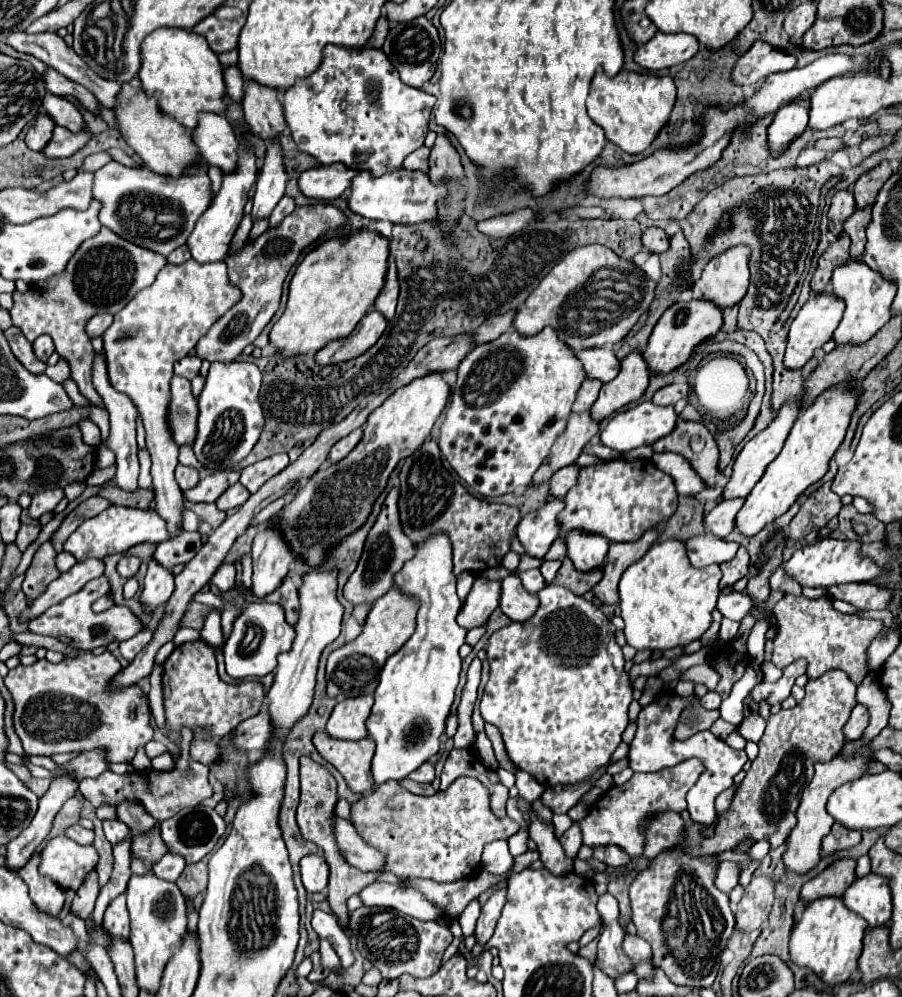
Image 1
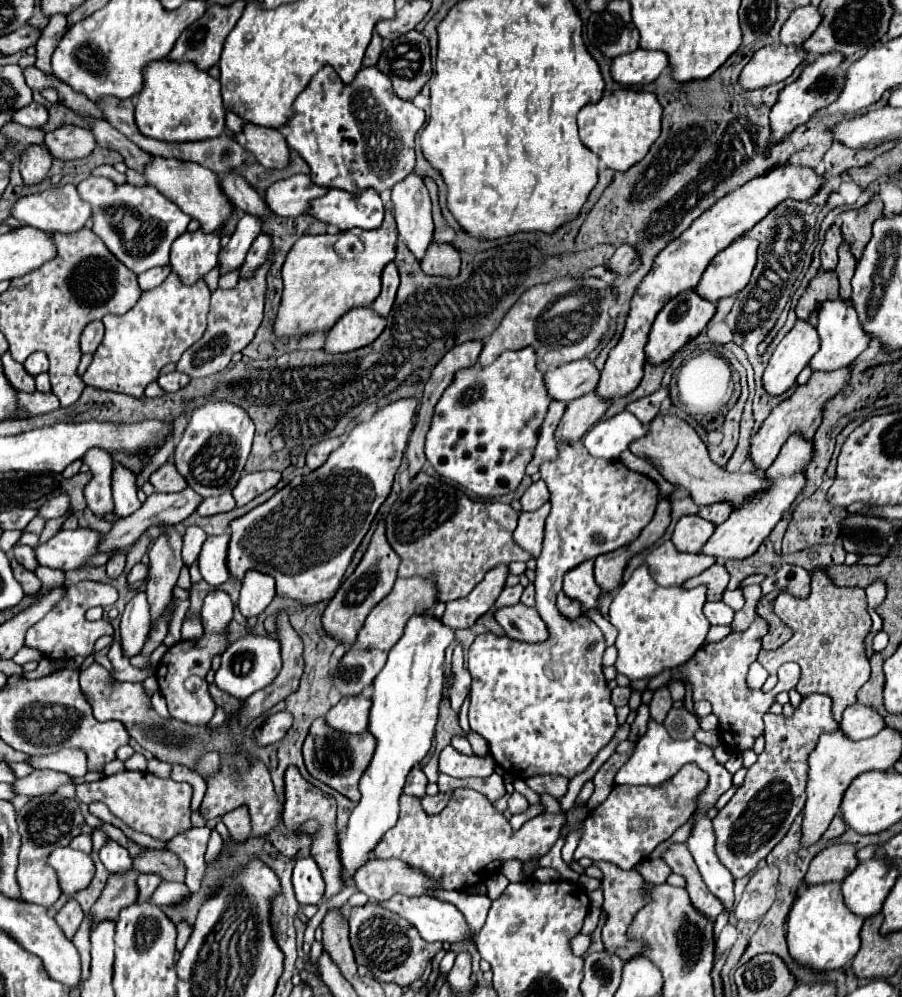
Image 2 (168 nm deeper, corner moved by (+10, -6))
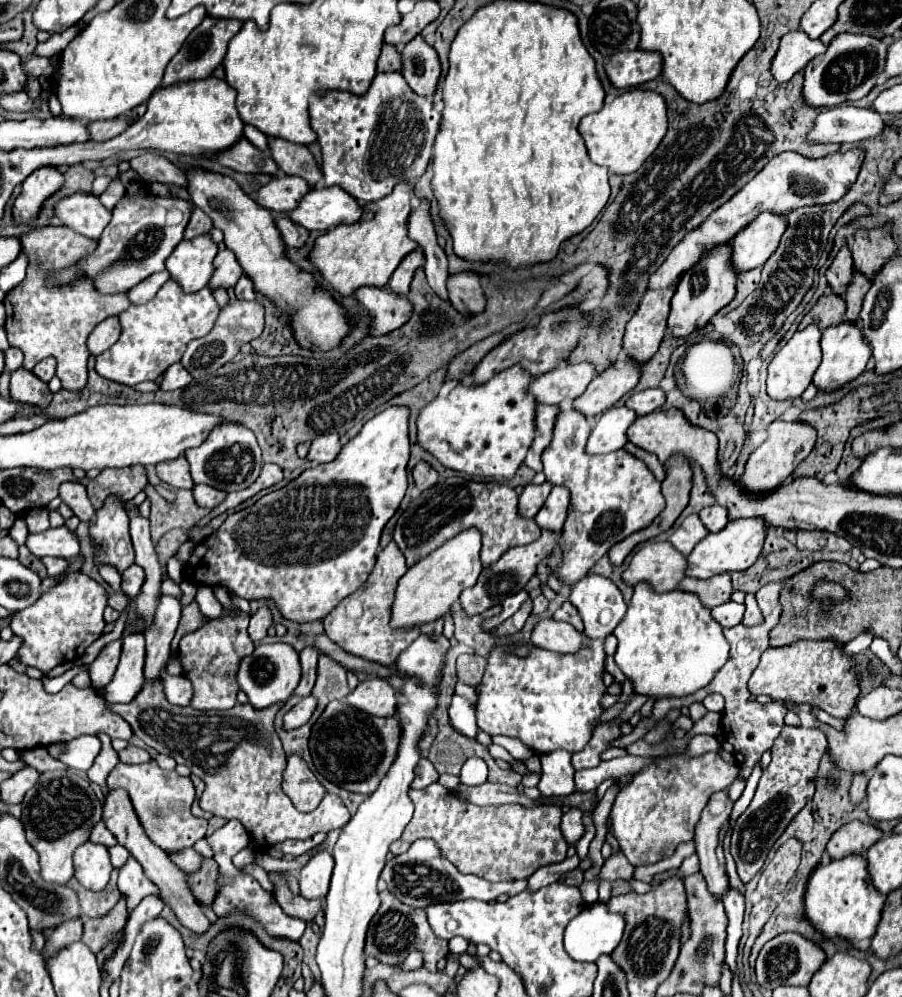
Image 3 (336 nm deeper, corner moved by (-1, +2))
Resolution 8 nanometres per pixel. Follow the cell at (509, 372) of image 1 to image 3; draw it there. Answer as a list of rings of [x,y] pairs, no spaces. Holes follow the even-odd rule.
[[[514,365],[512,369],[500,371],[496,377],[492,377],[488,383],[480,387],[472,387],[464,383],[456,385],[446,397],[436,397],[418,413],[416,419],[418,445],[448,469],[462,471],[474,477],[512,479],[516,469],[524,463],[528,445],[532,445],[532,437],[534,437],[532,415],[536,409],[536,401],[532,401],[532,397],[524,393],[524,387],[528,387],[530,381],[532,377],[528,377],[524,369],[518,369],[518,365]]]

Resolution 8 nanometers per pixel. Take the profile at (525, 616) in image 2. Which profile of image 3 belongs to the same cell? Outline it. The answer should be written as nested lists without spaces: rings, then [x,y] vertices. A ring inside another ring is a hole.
[[[544,619],[534,627],[532,645],[554,653],[578,653],[582,649],[582,633],[568,623]]]

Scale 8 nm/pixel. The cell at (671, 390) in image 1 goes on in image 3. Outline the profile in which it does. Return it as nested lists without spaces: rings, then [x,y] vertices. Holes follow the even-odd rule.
[[[658,387],[656,389],[644,389],[644,391],[630,395],[624,405],[628,409],[632,409],[636,415],[648,415],[664,405],[664,397],[666,397],[664,391]]]

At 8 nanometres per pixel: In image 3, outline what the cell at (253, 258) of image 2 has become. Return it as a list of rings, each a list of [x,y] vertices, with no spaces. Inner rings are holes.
[[[240,277],[240,281],[234,287],[234,293],[238,299],[246,299],[246,301],[256,299],[256,293],[252,289],[252,281],[248,281],[248,277]]]

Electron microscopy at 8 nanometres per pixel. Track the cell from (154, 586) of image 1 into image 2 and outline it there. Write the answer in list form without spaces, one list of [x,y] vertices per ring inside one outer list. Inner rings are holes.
[[[139,591],[127,603],[121,615],[121,645],[127,657],[133,657],[141,651],[149,627],[151,627],[151,607],[147,601],[147,593]]]

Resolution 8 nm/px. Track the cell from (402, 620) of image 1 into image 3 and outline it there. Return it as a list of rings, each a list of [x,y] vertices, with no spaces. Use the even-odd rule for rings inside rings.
[[[464,529],[442,547],[432,551],[428,557],[418,561],[416,567],[410,567],[408,573],[400,579],[396,589],[396,599],[392,607],[392,627],[408,627],[408,625],[422,625],[428,621],[436,621],[444,617],[452,605],[458,601],[460,593],[472,587],[480,575],[482,561],[482,535],[478,529]]]

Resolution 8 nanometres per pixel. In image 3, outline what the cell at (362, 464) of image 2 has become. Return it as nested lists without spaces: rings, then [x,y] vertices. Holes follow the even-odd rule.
[[[388,407],[366,421],[362,431],[342,447],[332,463],[310,467],[286,487],[258,499],[252,507],[228,515],[220,529],[194,547],[184,565],[184,577],[196,587],[220,585],[246,601],[272,601],[280,615],[294,623],[324,619],[342,599],[356,593],[374,569],[382,529],[398,511],[408,487],[408,455],[408,409]]]

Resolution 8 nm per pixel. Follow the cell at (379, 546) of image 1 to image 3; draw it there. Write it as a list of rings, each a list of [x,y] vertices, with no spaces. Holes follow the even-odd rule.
[[[392,541],[380,553],[376,567],[372,569],[364,589],[358,589],[352,597],[344,599],[328,617],[324,617],[324,629],[330,641],[334,641],[340,649],[350,655],[362,657],[366,661],[376,661],[380,665],[392,665],[396,657],[420,635],[418,627],[408,629],[392,629],[390,627],[390,613],[394,603],[394,593],[398,579],[408,571],[404,555],[400,553],[398,545]]]

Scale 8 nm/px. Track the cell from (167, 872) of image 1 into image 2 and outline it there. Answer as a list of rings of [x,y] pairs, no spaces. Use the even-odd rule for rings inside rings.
[[[141,873],[139,875],[139,879],[137,879],[137,887],[139,887],[139,893],[141,893],[141,897],[143,899],[147,899],[157,887],[159,887],[159,883],[161,883],[163,879],[161,877],[157,877],[155,873]]]

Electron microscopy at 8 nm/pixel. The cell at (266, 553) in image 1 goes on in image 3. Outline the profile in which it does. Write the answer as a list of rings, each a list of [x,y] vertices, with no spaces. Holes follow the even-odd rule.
[[[266,607],[258,609],[258,613],[250,617],[250,627],[248,627],[250,639],[252,639],[254,643],[262,641],[262,639],[268,635],[270,625],[272,625],[272,615],[270,615],[270,611],[268,611]]]

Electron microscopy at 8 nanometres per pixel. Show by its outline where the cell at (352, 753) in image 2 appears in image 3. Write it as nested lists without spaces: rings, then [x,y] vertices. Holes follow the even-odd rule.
[[[332,701],[312,725],[310,753],[318,773],[340,789],[372,795],[388,773],[392,759],[396,759],[400,743],[400,721],[398,717],[372,717],[358,709],[352,709],[344,701]],[[332,769],[332,771],[330,771]]]

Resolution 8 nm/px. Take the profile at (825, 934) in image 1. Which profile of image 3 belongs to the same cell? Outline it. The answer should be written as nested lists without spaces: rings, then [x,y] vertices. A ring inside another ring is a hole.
[[[860,853],[818,865],[808,881],[804,897],[806,917],[816,929],[820,929],[826,937],[844,937],[852,941],[866,939],[876,933],[884,901],[884,893],[874,889],[870,883],[866,857]]]

